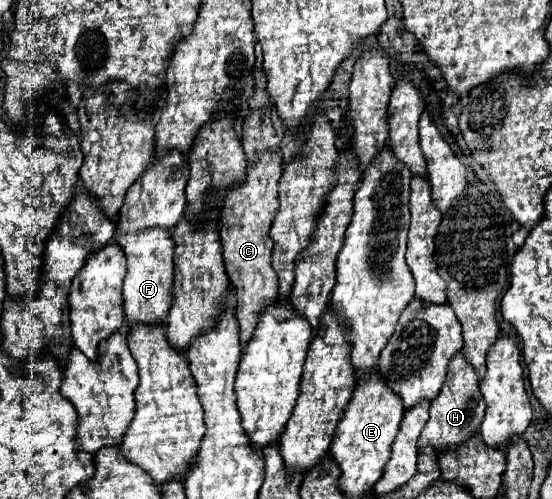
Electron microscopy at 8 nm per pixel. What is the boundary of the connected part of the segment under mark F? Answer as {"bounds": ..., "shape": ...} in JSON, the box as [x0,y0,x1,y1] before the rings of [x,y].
{"bounds":[116,230,174,324],"shape":[[[144,230],[144,234],[124,234],[116,242],[126,260],[128,274],[124,278],[124,310],[126,322],[160,324],[172,306],[172,278],[174,278],[174,242],[170,230]]]}

